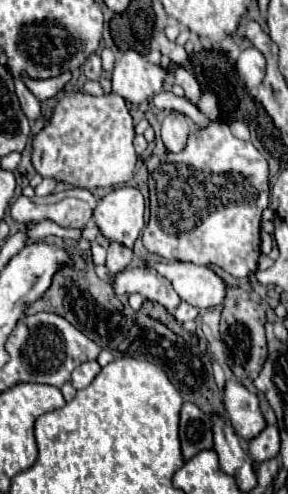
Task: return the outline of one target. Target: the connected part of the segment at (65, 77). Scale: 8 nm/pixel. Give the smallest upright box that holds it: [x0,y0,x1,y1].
[22,71,70,101]

